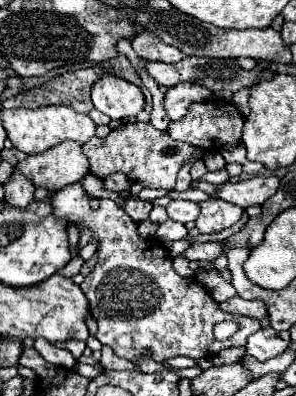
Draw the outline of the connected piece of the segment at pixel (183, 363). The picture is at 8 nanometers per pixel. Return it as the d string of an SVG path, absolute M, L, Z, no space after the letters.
M172 357L172 359L166 359L162 363L170 369L184 369L184 367L194 367L196 365L196 361L188 359L188 357Z

